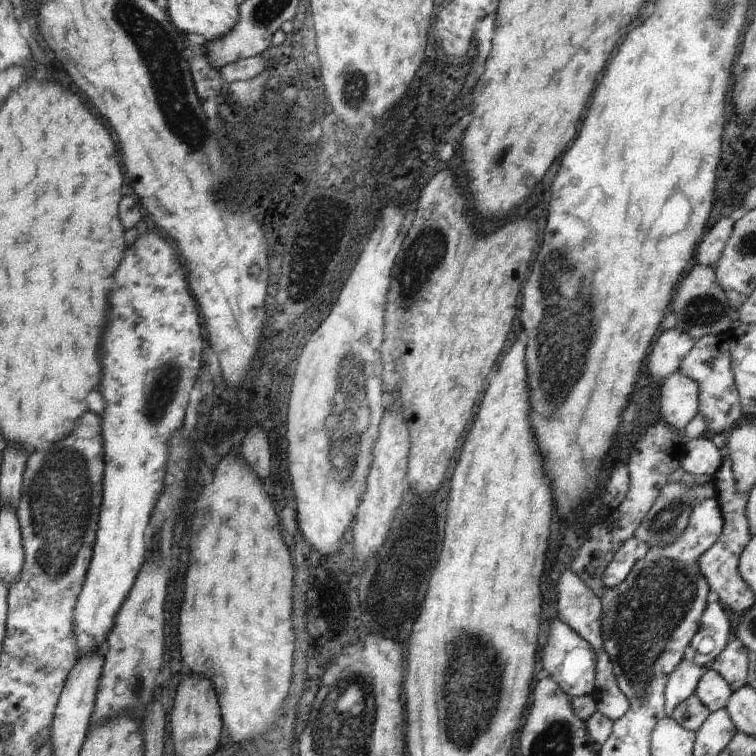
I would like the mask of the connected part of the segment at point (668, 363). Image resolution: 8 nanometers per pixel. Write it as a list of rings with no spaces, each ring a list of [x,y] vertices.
[[[671,328],[662,331],[648,354],[650,376],[663,380],[678,371],[680,362],[692,350],[695,341],[686,330]]]

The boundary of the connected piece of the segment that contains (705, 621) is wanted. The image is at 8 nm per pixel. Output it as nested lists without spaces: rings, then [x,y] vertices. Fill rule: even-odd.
[[[719,602],[707,603],[694,638],[690,640],[690,646],[696,651],[693,661],[701,667],[708,667],[710,663],[720,654],[732,640],[730,636],[730,620]],[[710,638],[714,640],[714,648],[708,654],[698,651],[698,644]]]

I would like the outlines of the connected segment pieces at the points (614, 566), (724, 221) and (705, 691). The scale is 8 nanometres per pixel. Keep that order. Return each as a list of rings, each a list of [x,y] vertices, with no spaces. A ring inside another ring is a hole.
[[[630,538],[622,544],[622,548],[616,552],[612,562],[604,570],[602,577],[603,584],[608,588],[614,588],[618,584],[622,584],[626,580],[626,576],[634,568],[634,564],[638,560],[642,560],[646,556],[649,547],[646,542],[638,540],[638,538]]]
[[[722,217],[708,230],[708,234],[704,234],[696,248],[698,265],[712,267],[720,260],[722,250],[734,232],[734,223],[730,217]]]
[[[708,668],[696,687],[696,696],[710,713],[726,708],[733,690],[728,683],[712,668]]]

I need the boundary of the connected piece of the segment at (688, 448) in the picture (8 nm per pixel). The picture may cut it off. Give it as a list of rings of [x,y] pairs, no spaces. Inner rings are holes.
[[[706,438],[685,442],[681,464],[684,472],[697,476],[703,472],[715,472],[722,466],[722,454],[715,442]]]

